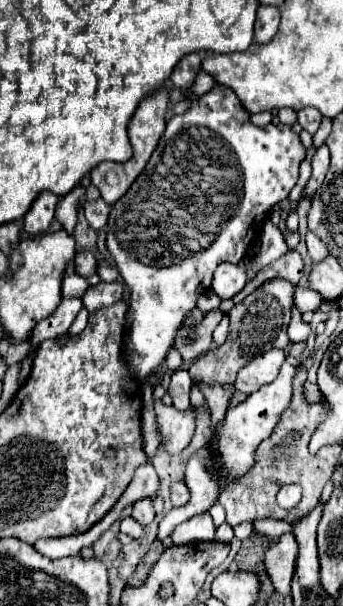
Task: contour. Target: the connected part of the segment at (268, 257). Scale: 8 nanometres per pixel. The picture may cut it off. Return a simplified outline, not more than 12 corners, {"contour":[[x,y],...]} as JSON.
{"contour":[[263,226],[261,248],[245,266],[253,280],[259,270],[285,254],[287,244],[277,226]]}

